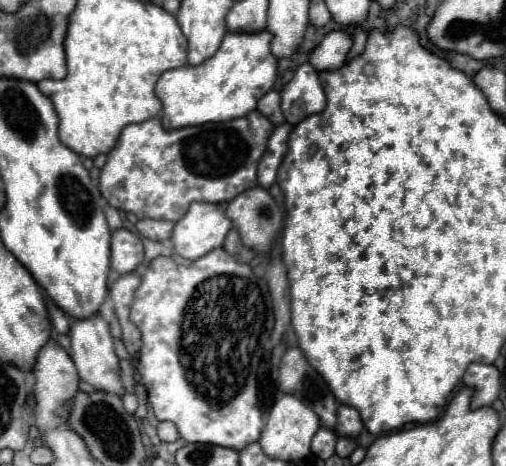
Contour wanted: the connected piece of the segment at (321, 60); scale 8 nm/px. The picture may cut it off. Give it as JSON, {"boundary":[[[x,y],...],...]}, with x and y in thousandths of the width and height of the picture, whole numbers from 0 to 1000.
{"boundary":[[[654,67],[638,79],[638,92],[623,101],[611,135],[626,152],[670,148],[682,135],[694,101],[698,101],[698,79],[686,67]]]}

